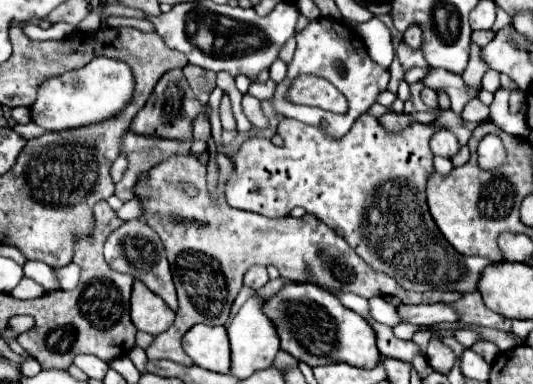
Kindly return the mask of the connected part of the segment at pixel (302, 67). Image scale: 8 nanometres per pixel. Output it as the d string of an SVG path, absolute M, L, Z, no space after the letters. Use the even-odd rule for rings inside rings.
M317 18L313 20L303 32L299 32L297 36L297 50L293 56L293 62L288 64L287 75L281 84L277 84L275 96L273 96L273 104L275 110L287 118L297 118L305 124L313 124L317 126L323 118L329 122L329 134L331 136L343 136L351 124L365 114L379 98L381 92L387 90L387 82L389 82L389 70L375 64L367 50L363 40L357 36L357 32L349 30L347 24L343 24L341 20L329 20L329 18ZM301 74L309 74L309 76L317 76L329 80L339 92L343 92L343 96L349 102L349 110L345 114L335 114L335 112L325 112L321 108L311 108L311 106L301 106L301 104L291 104L286 98L289 87L292 82Z

